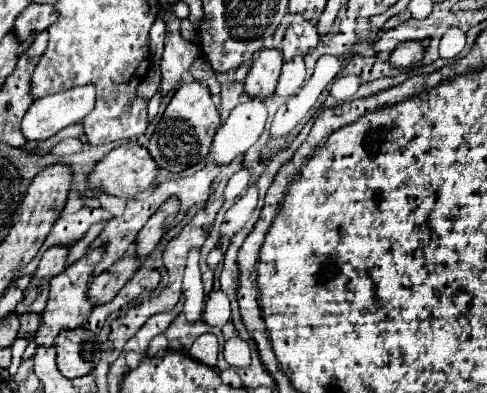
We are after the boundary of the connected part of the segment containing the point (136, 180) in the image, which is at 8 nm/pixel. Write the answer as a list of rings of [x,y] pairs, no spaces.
[[[135,140],[123,142],[121,146],[113,148],[97,166],[93,166],[93,170],[89,172],[87,184],[91,190],[99,192],[99,194],[111,194],[117,198],[135,198],[137,194],[145,192],[147,188],[151,188],[151,182],[155,180],[159,168],[153,162],[153,158],[149,156],[149,152],[139,146]]]

